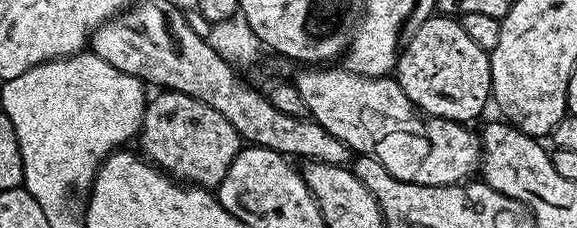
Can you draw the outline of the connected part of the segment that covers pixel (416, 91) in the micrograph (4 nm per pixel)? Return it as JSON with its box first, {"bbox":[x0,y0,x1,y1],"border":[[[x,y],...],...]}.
{"bbox":[394,17,492,124],"border":[[[429,17],[414,33],[414,37],[404,47],[400,61],[394,72],[400,87],[410,97],[410,101],[428,115],[453,119],[456,123],[467,124],[468,119],[476,119],[484,111],[484,106],[492,99],[492,74],[490,73],[489,52],[478,49],[466,33],[463,22],[456,17]]]}

